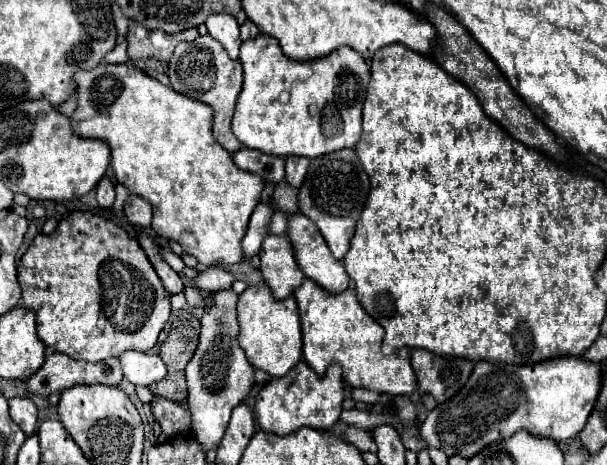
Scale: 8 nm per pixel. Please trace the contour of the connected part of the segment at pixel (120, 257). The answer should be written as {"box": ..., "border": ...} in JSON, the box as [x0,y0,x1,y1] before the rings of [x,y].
{"box":[18,212,170,362],"border":[[[76,212],[74,216],[70,218],[64,218],[60,220],[58,228],[52,232],[52,234],[38,234],[32,244],[28,246],[28,250],[24,252],[24,256],[20,258],[18,262],[18,282],[22,286],[22,306],[30,308],[36,312],[36,324],[38,324],[38,336],[40,340],[52,348],[54,352],[62,352],[66,354],[68,358],[72,360],[86,360],[86,362],[102,362],[106,358],[112,358],[112,356],[120,356],[120,352],[124,350],[138,350],[138,352],[148,352],[156,340],[158,340],[158,334],[162,332],[164,324],[168,322],[170,318],[170,294],[164,290],[164,286],[160,284],[160,278],[156,276],[152,264],[148,262],[144,250],[140,248],[138,240],[130,238],[120,226],[116,226],[114,222],[110,220],[104,220],[100,216],[94,216],[90,212]]]}

